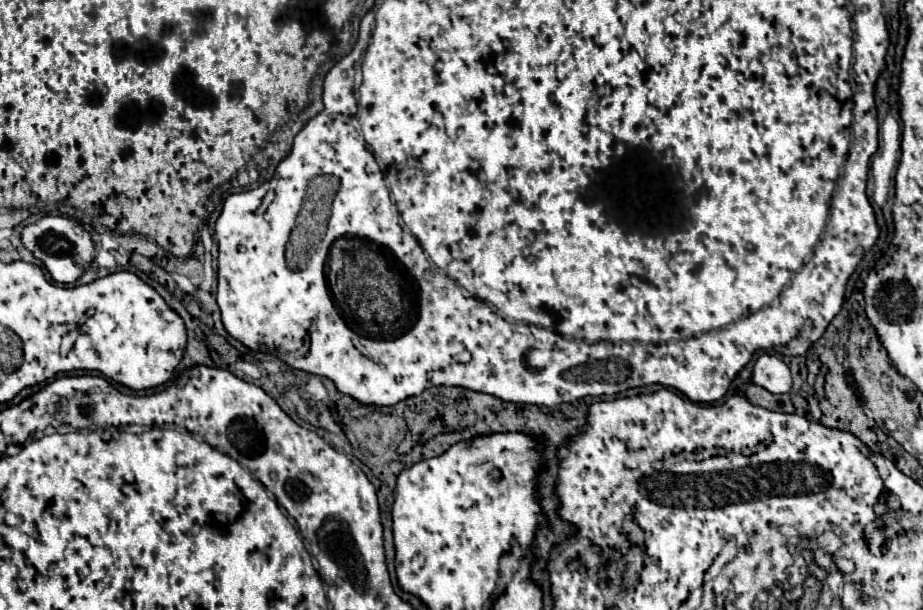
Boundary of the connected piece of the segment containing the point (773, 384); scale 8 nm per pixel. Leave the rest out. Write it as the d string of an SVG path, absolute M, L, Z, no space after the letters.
M762 354L754 364L751 382L765 389L784 394L791 389L792 376L788 366L778 356Z

